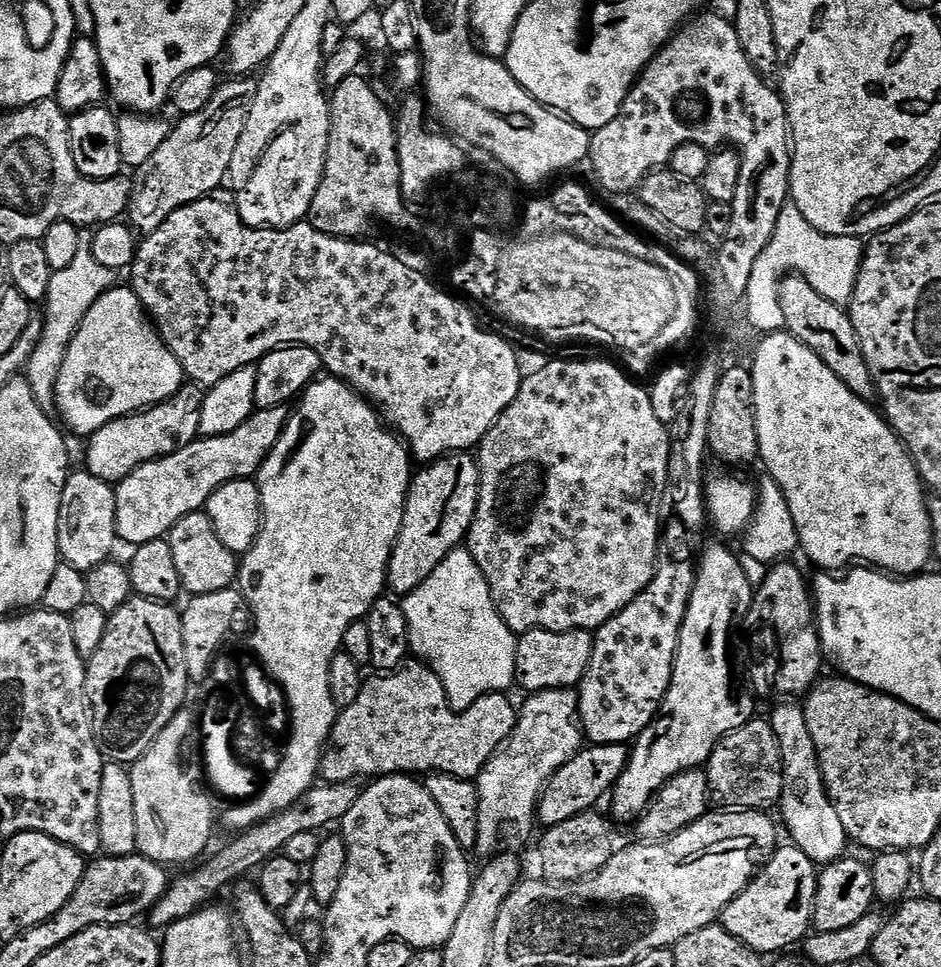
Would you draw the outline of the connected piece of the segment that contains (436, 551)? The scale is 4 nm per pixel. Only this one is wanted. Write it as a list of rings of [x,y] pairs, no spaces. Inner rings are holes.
[[[451,453],[424,468],[413,475],[409,484],[403,524],[389,560],[391,573],[416,572],[417,581],[428,577],[448,552],[463,543],[472,527],[480,489],[479,463],[471,453]]]

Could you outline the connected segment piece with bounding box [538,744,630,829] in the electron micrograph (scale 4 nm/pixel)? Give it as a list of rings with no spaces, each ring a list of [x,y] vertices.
[[[592,744],[591,746],[581,747],[574,758],[570,758],[555,772],[548,785],[545,786],[538,805],[539,823],[544,823],[545,829],[558,826],[558,822],[566,822],[566,818],[574,818],[583,812],[593,811],[597,807],[596,803],[600,799],[607,797],[615,789],[620,781],[620,776],[624,773],[624,767],[628,764],[630,748],[628,744]]]

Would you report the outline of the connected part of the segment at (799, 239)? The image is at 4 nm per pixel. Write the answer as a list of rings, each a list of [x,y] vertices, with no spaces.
[[[785,206],[777,219],[776,230],[763,251],[762,264],[779,274],[796,273],[810,282],[822,298],[841,306],[847,305],[854,294],[856,279],[860,273],[862,244],[854,236],[827,236],[814,230],[810,222],[795,206]]]

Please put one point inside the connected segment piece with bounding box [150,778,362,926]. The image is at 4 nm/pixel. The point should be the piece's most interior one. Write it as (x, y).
(323, 804)

